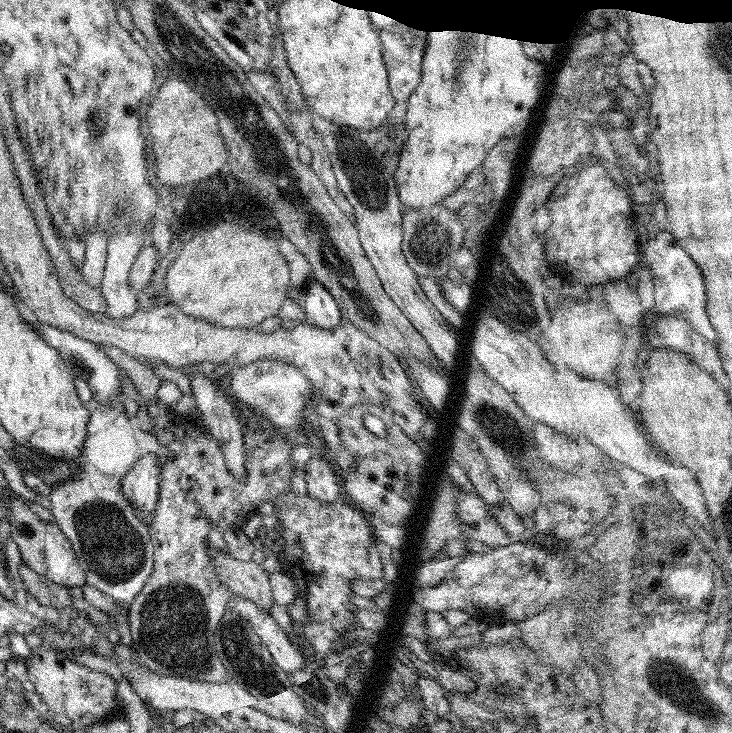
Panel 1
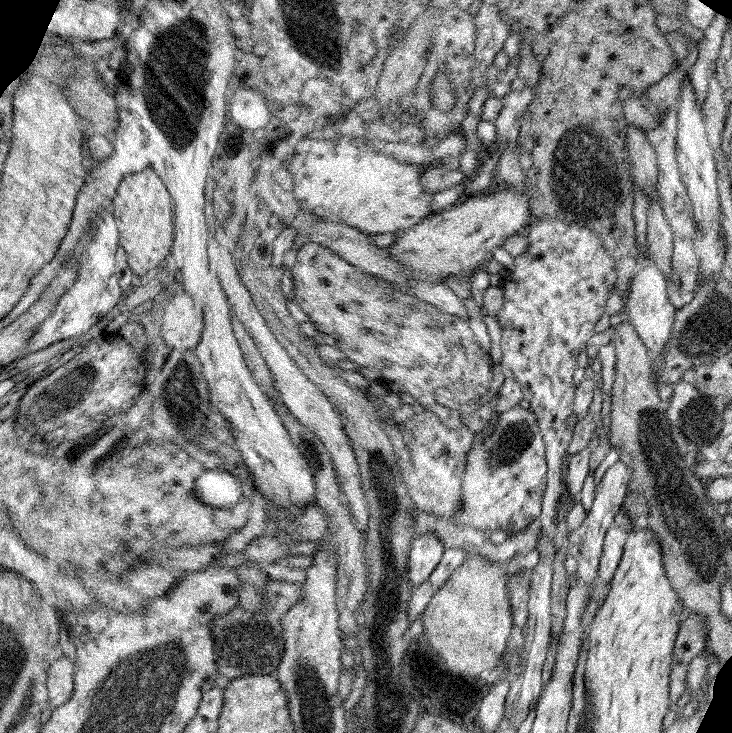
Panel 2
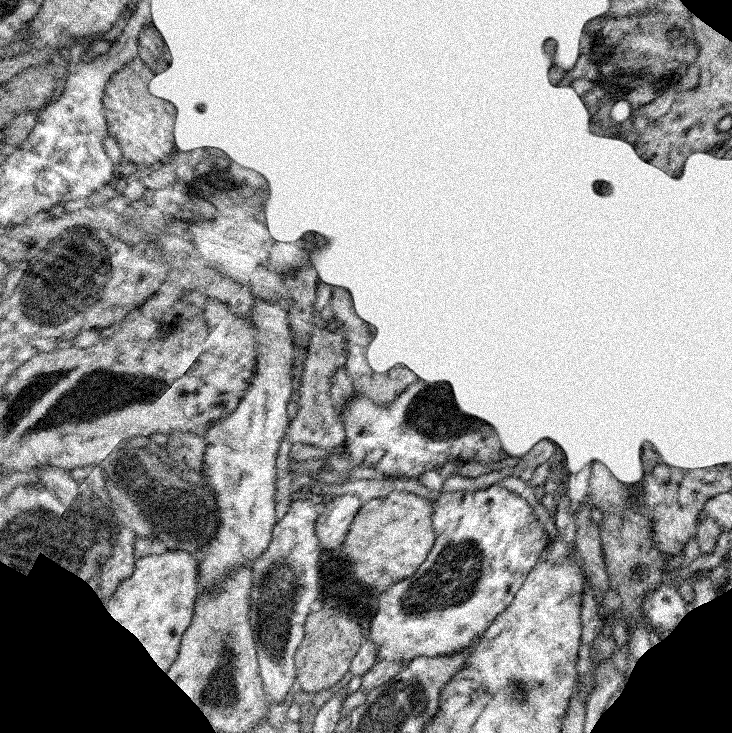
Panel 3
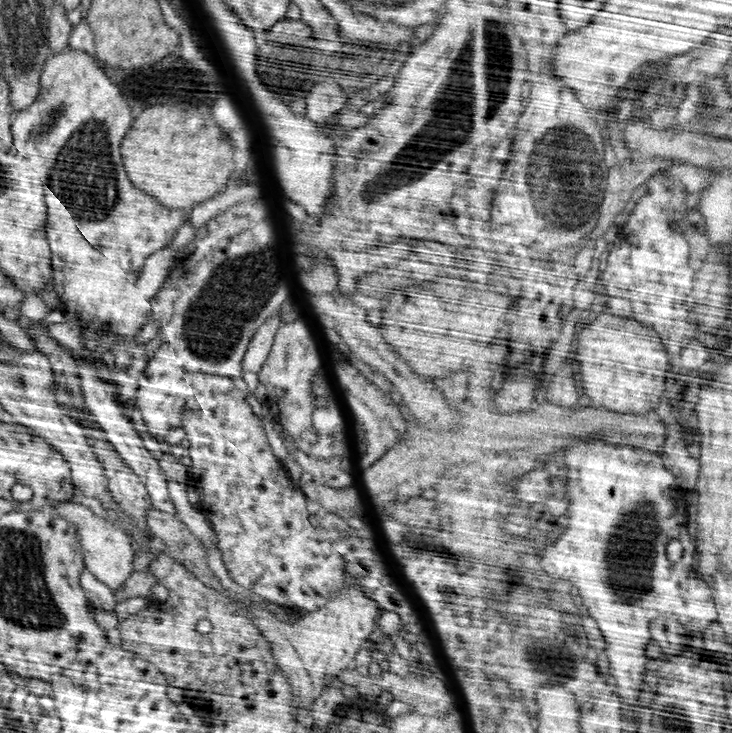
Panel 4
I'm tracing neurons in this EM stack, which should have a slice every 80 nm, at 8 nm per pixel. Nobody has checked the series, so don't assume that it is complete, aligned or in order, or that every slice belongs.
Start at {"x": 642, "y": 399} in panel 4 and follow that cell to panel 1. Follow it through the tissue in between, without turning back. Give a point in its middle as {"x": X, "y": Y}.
{"x": 692, "y": 415}

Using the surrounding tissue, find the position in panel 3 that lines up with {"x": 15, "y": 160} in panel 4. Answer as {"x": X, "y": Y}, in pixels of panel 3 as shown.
{"x": 475, "y": 679}

